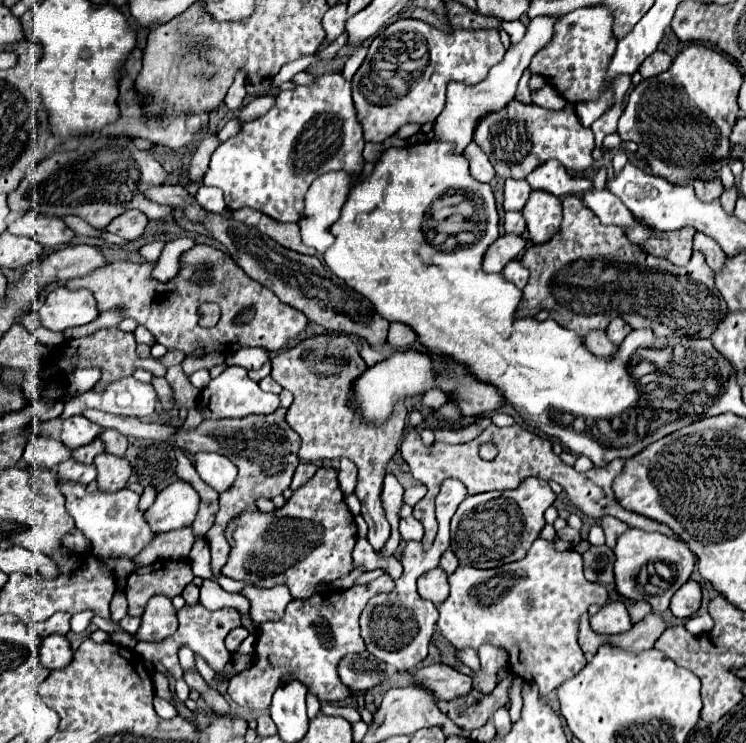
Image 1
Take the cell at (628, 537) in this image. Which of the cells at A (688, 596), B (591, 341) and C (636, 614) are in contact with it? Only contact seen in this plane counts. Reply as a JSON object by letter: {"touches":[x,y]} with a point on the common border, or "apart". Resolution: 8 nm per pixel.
{"A":{"touches":[675,592]},"B":"apart","C":{"touches":[645,601]}}

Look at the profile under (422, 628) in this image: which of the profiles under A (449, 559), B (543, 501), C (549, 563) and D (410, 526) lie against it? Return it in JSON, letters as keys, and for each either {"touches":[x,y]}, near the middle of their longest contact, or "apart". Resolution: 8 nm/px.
{"A":{"touches":[441,556]},"B":{"touches":[451,520]},"C":{"touches":[438,617]},"D":{"touches":[412,540]}}

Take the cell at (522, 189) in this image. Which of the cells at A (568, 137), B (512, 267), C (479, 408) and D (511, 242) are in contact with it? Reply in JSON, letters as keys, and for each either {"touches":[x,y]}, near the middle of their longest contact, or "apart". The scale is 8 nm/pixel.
{"A":{"touches":[515,178]},"B":"apart","C":"apart","D":"apart"}

